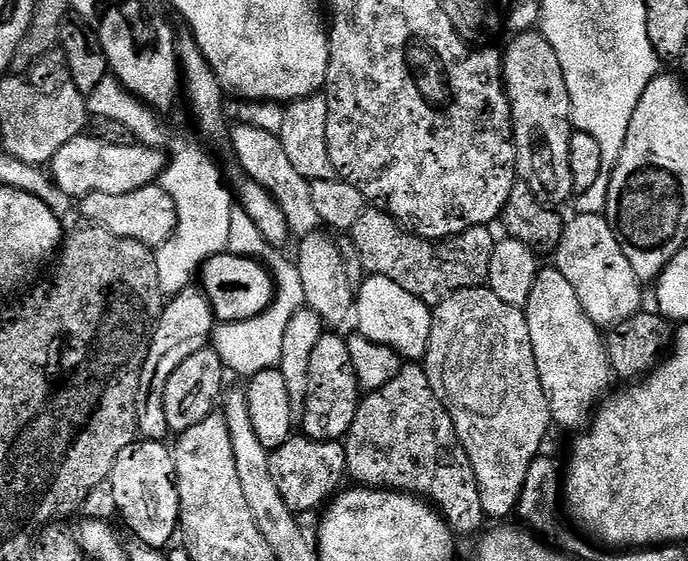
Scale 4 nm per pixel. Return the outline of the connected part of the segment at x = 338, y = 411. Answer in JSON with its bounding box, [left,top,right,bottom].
[304,334,358,442]

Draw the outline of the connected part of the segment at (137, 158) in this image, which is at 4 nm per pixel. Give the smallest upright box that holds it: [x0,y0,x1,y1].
[50,134,162,198]

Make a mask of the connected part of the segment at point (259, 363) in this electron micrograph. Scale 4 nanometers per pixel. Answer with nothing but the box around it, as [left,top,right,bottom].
[210,270,304,378]

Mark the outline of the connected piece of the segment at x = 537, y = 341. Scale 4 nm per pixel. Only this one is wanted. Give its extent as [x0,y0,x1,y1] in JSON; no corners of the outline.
[522,266,610,428]

